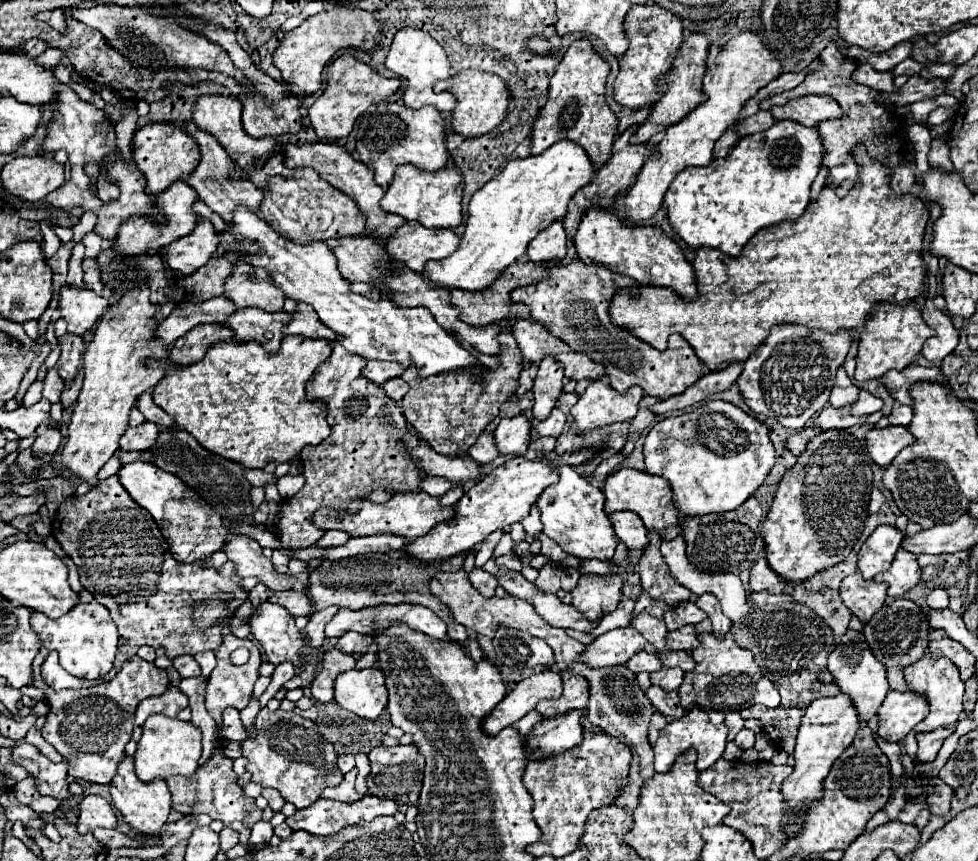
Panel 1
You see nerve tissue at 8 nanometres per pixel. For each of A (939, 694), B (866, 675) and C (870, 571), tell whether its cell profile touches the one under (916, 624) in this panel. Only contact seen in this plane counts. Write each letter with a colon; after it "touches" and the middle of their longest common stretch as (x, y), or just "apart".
A: touches (908, 665)
B: touches (877, 658)
C: apart

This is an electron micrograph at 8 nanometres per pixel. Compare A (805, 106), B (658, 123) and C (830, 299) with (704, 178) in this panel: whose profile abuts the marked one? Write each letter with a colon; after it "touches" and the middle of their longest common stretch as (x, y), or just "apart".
A: touches (796, 122)
B: apart
C: touches (752, 235)

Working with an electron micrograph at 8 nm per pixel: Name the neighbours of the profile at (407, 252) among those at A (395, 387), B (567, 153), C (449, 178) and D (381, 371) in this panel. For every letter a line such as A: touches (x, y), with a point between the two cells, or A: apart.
A: apart
B: touches (441, 259)
C: touches (429, 227)
D: apart

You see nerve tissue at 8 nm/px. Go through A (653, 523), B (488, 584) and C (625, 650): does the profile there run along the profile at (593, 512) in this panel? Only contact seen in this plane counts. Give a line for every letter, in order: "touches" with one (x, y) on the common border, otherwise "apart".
A: touches (604, 501)
B: apart
C: apart

